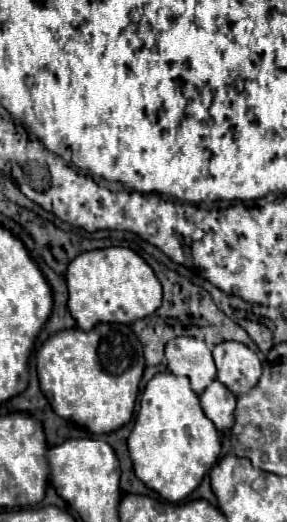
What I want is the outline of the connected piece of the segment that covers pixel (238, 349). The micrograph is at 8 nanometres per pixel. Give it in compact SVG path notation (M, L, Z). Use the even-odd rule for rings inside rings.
M223 341L213 347L217 381L235 395L249 391L261 377L261 361L253 349L237 341Z

